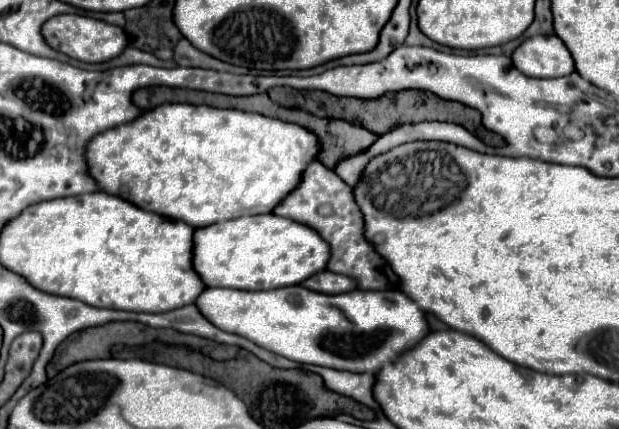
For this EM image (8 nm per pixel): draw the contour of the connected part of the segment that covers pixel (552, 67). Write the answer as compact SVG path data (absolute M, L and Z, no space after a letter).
M532 36L512 54L514 66L532 78L560 78L572 74L574 60L558 36Z

